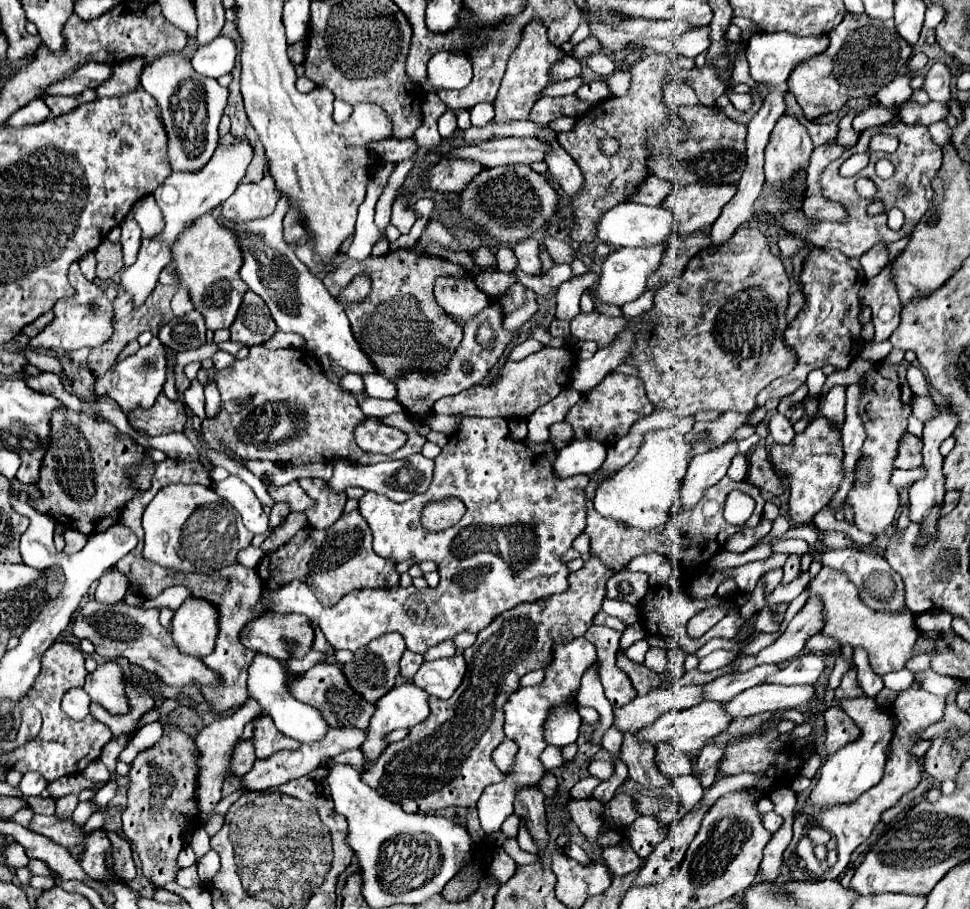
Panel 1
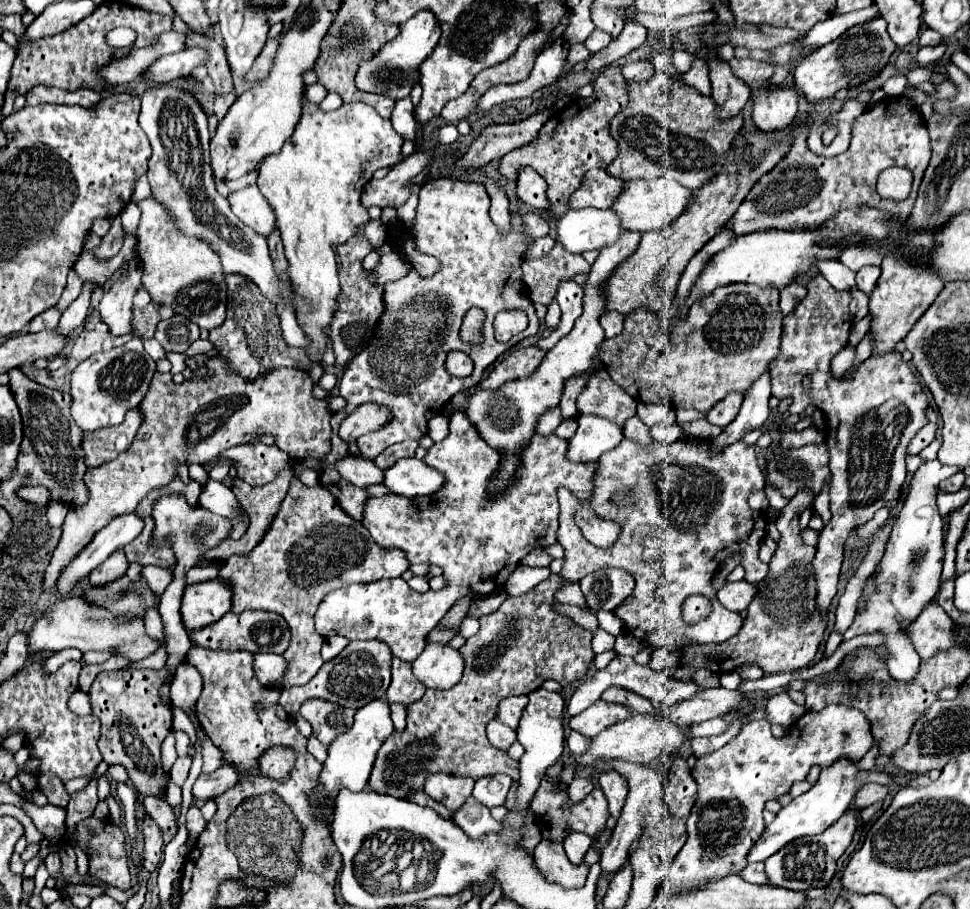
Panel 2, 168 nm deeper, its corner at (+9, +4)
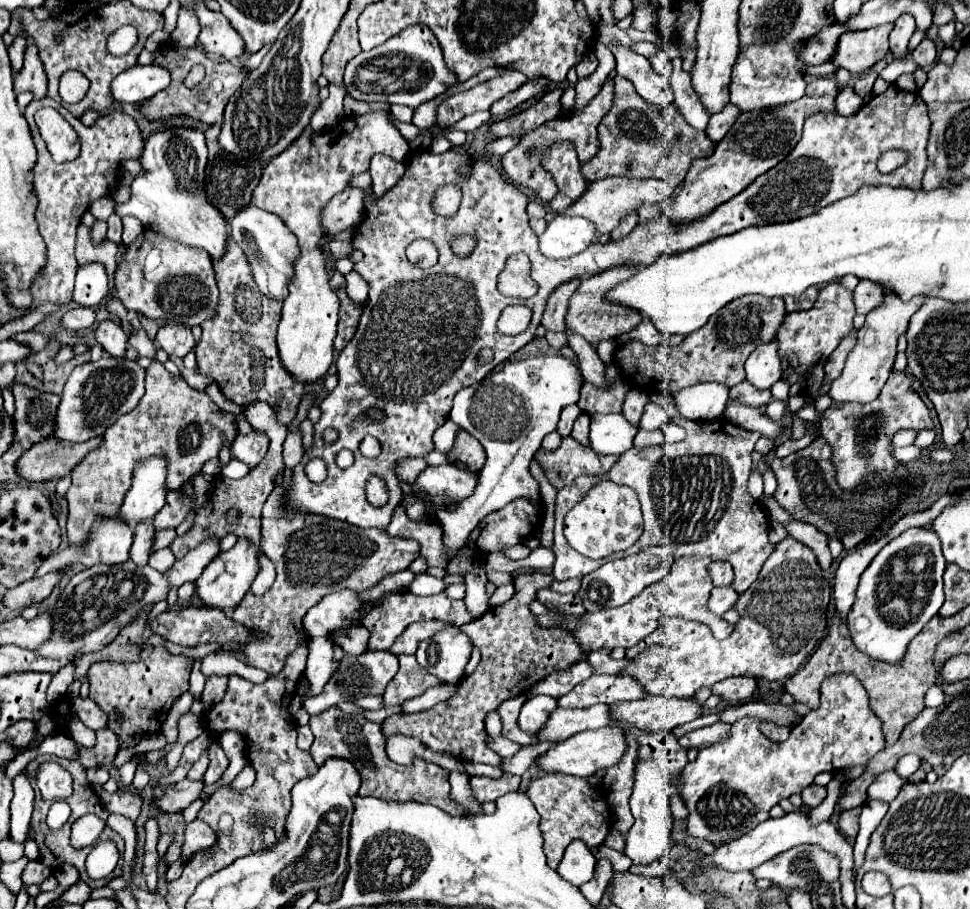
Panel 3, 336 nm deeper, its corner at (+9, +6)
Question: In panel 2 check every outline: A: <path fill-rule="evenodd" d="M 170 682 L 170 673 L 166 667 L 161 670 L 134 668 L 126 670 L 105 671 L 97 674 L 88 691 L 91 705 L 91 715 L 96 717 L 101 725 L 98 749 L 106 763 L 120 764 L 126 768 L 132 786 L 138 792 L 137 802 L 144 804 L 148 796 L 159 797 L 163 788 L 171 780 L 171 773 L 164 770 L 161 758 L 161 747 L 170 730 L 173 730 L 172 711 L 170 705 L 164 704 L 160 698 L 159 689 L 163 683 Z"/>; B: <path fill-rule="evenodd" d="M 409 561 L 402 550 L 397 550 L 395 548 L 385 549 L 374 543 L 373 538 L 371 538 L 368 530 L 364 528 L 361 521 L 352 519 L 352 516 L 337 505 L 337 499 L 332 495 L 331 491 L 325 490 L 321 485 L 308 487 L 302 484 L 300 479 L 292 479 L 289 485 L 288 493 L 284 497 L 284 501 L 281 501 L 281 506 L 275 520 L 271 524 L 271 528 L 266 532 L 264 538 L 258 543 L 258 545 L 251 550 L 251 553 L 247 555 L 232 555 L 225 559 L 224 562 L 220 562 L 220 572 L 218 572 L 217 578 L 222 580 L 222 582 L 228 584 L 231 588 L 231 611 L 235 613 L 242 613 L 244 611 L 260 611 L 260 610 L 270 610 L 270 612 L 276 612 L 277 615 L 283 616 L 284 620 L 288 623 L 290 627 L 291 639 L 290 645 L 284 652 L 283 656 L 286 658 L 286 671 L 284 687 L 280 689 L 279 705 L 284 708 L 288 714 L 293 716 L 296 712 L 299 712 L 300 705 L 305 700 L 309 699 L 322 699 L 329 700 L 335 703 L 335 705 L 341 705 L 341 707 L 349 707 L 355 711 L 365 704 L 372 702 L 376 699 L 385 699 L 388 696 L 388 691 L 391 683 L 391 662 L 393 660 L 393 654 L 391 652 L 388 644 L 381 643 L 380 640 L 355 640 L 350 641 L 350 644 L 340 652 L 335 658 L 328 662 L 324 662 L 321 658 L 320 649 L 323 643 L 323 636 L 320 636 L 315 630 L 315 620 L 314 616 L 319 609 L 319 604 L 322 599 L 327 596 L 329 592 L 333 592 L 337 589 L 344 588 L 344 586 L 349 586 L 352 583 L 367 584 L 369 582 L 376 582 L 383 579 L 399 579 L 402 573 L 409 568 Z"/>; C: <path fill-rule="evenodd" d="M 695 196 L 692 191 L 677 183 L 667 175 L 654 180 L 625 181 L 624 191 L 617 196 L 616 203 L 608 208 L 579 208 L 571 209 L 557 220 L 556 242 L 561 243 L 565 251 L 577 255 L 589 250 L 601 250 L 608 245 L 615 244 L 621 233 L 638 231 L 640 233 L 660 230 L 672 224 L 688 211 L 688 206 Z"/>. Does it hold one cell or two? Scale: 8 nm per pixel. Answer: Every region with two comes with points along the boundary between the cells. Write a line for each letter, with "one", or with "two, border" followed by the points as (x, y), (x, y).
A: one
B: two, border (324, 662), (306, 683), (284, 687)
C: two, border (610, 209), (619, 216), (620, 223), (627, 230)

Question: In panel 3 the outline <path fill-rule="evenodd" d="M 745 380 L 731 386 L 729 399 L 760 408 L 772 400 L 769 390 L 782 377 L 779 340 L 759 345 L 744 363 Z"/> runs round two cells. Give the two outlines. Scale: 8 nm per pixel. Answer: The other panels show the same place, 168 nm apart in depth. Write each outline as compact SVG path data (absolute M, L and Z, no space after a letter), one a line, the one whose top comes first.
M779 340L759 345L744 363L745 379L756 389L770 389L782 377Z
M745 379L743 382L730 387L729 399L738 400L742 404L760 408L768 405L772 400L772 394L769 389L756 389L753 384L750 384Z

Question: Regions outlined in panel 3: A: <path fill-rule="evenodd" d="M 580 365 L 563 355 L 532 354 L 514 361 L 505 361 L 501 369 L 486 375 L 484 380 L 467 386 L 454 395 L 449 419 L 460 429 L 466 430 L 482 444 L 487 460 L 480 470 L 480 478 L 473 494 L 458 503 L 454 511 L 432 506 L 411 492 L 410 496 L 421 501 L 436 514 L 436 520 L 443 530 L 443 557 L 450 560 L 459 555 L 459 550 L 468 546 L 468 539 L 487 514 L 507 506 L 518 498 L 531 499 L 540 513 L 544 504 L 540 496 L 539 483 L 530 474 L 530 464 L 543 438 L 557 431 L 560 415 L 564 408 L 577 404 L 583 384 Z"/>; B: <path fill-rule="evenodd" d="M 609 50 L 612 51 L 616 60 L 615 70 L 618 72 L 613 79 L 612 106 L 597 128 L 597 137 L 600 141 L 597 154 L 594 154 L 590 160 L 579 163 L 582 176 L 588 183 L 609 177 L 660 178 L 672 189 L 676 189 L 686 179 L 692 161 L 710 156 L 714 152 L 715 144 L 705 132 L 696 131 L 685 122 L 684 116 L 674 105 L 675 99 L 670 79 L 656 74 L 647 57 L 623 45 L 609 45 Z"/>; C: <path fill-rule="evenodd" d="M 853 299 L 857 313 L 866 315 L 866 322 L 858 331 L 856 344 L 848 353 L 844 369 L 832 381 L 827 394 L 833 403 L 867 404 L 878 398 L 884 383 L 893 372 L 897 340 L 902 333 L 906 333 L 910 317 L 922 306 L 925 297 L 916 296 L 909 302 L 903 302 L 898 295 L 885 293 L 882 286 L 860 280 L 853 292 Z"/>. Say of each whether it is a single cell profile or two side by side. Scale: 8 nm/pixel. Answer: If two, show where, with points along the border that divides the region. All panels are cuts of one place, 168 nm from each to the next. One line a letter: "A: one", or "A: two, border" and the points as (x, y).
A: one
B: two, border (618, 75), (625, 77), (646, 101), (661, 106), (673, 105)
C: two, border (885, 293), (883, 301), (867, 315)

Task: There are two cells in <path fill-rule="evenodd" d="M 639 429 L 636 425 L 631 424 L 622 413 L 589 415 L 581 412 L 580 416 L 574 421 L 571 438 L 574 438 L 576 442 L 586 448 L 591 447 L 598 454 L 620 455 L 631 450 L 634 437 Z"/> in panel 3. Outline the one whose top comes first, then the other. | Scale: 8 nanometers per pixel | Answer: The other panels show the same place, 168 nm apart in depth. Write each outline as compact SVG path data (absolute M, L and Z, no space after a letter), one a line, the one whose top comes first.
M581 412L580 416L574 421L571 438L574 438L576 442L579 442L580 445L590 448L591 444L589 442L589 431L591 424L591 415L584 414Z
M622 413L594 414L591 415L589 442L592 450L602 455L620 455L631 450L633 440L639 427L631 424Z

